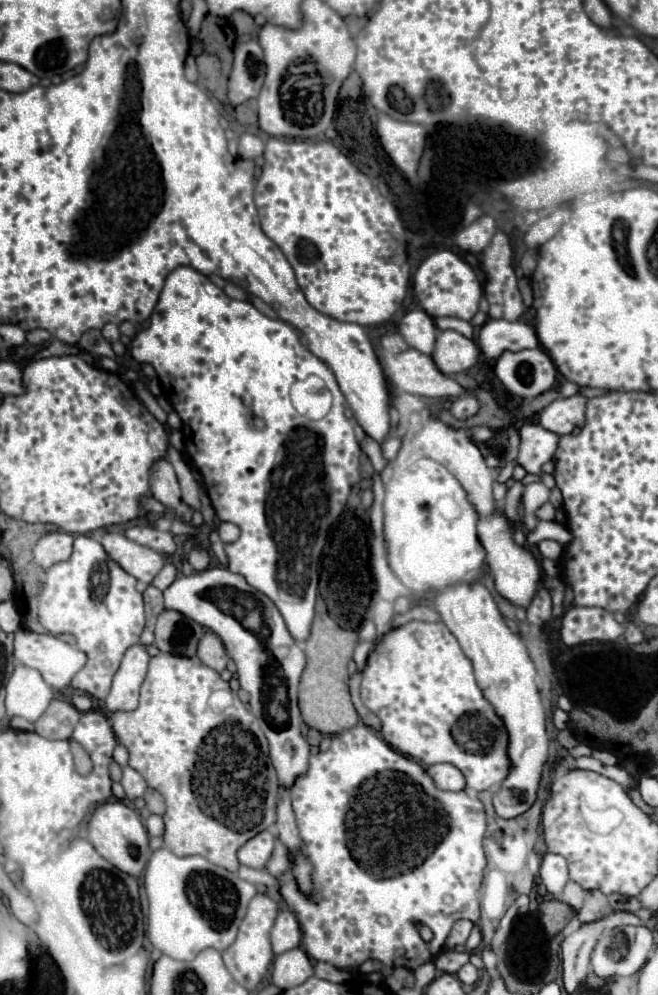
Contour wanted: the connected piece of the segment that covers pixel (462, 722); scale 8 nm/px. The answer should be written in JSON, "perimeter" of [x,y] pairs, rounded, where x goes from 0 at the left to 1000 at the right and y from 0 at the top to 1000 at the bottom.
{"perimeter":[[[625,624],[585,636],[552,672],[549,703],[552,709],[579,723],[579,739],[588,747],[594,747],[594,751],[600,751],[600,755],[612,755],[612,759],[625,759],[643,769],[685,767],[698,771],[710,783],[710,793],[716,795],[746,793],[777,775],[777,763],[771,757],[774,739],[767,727],[737,703],[722,684],[716,662],[701,654],[695,642],[676,626]]]}

